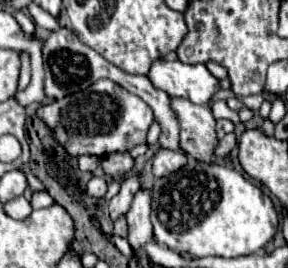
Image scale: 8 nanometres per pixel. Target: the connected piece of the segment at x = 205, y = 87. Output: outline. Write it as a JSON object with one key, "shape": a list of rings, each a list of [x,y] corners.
{"shape":[[[154,61],[148,73],[154,87],[166,91],[170,97],[184,97],[196,105],[206,105],[212,95],[220,89],[220,79],[212,77],[212,73],[206,69],[206,65],[184,65],[180,61]]]}

